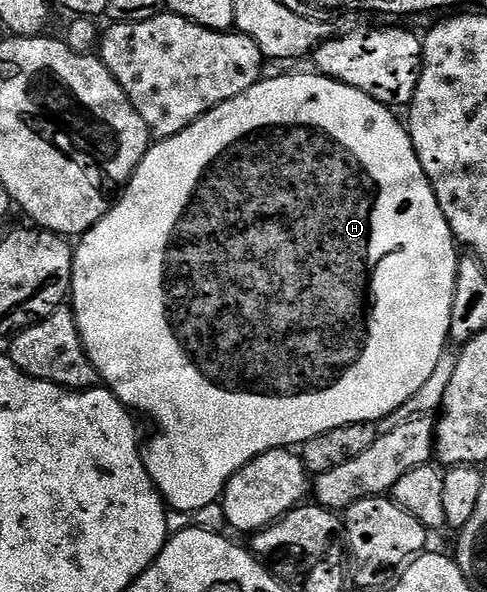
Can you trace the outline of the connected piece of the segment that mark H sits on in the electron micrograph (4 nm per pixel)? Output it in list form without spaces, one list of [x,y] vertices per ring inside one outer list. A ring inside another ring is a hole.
[[[316,74],[314,76],[286,76],[272,80],[260,79],[259,83],[253,85],[249,90],[245,90],[245,94],[237,94],[237,98],[229,98],[225,102],[221,102],[197,122],[193,122],[185,130],[181,130],[181,134],[168,140],[152,143],[144,154],[143,160],[137,166],[137,170],[132,174],[127,187],[122,189],[121,195],[105,214],[105,218],[101,218],[101,222],[97,222],[97,226],[84,232],[78,241],[79,248],[77,244],[71,262],[70,307],[74,311],[83,345],[98,379],[115,393],[120,402],[136,413],[144,412],[159,427],[159,433],[152,438],[151,445],[148,448],[146,445],[145,459],[149,474],[168,509],[177,512],[196,512],[205,506],[216,503],[226,490],[229,478],[233,478],[233,474],[237,474],[237,470],[241,470],[241,466],[245,466],[253,458],[257,458],[269,450],[302,446],[309,438],[317,438],[317,434],[325,434],[334,428],[350,424],[369,424],[385,418],[391,412],[397,411],[403,403],[413,398],[421,386],[429,381],[430,374],[436,369],[438,360],[448,347],[451,335],[449,318],[453,310],[453,290],[457,282],[457,266],[461,252],[457,247],[455,235],[451,232],[445,214],[441,214],[437,194],[433,194],[433,186],[429,182],[425,170],[421,170],[421,162],[413,150],[411,133],[407,131],[404,121],[400,117],[398,120],[395,116],[398,115],[392,109],[377,102],[369,94],[348,84],[331,80],[328,76]]]

